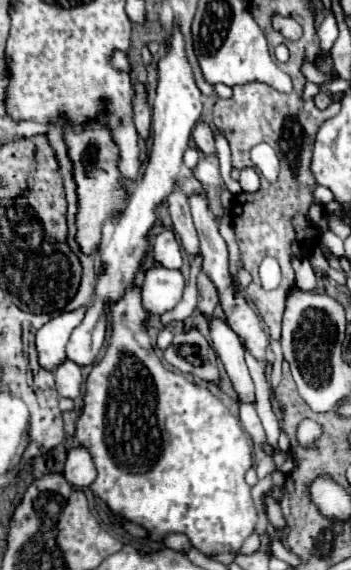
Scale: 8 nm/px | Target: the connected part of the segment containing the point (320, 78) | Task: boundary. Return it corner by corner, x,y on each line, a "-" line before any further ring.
309,60
303,62
301,72
303,72
303,76
305,76
307,82
315,82
315,84
329,84
329,82
331,82
327,76
323,76
321,72
317,72
317,68
315,68

